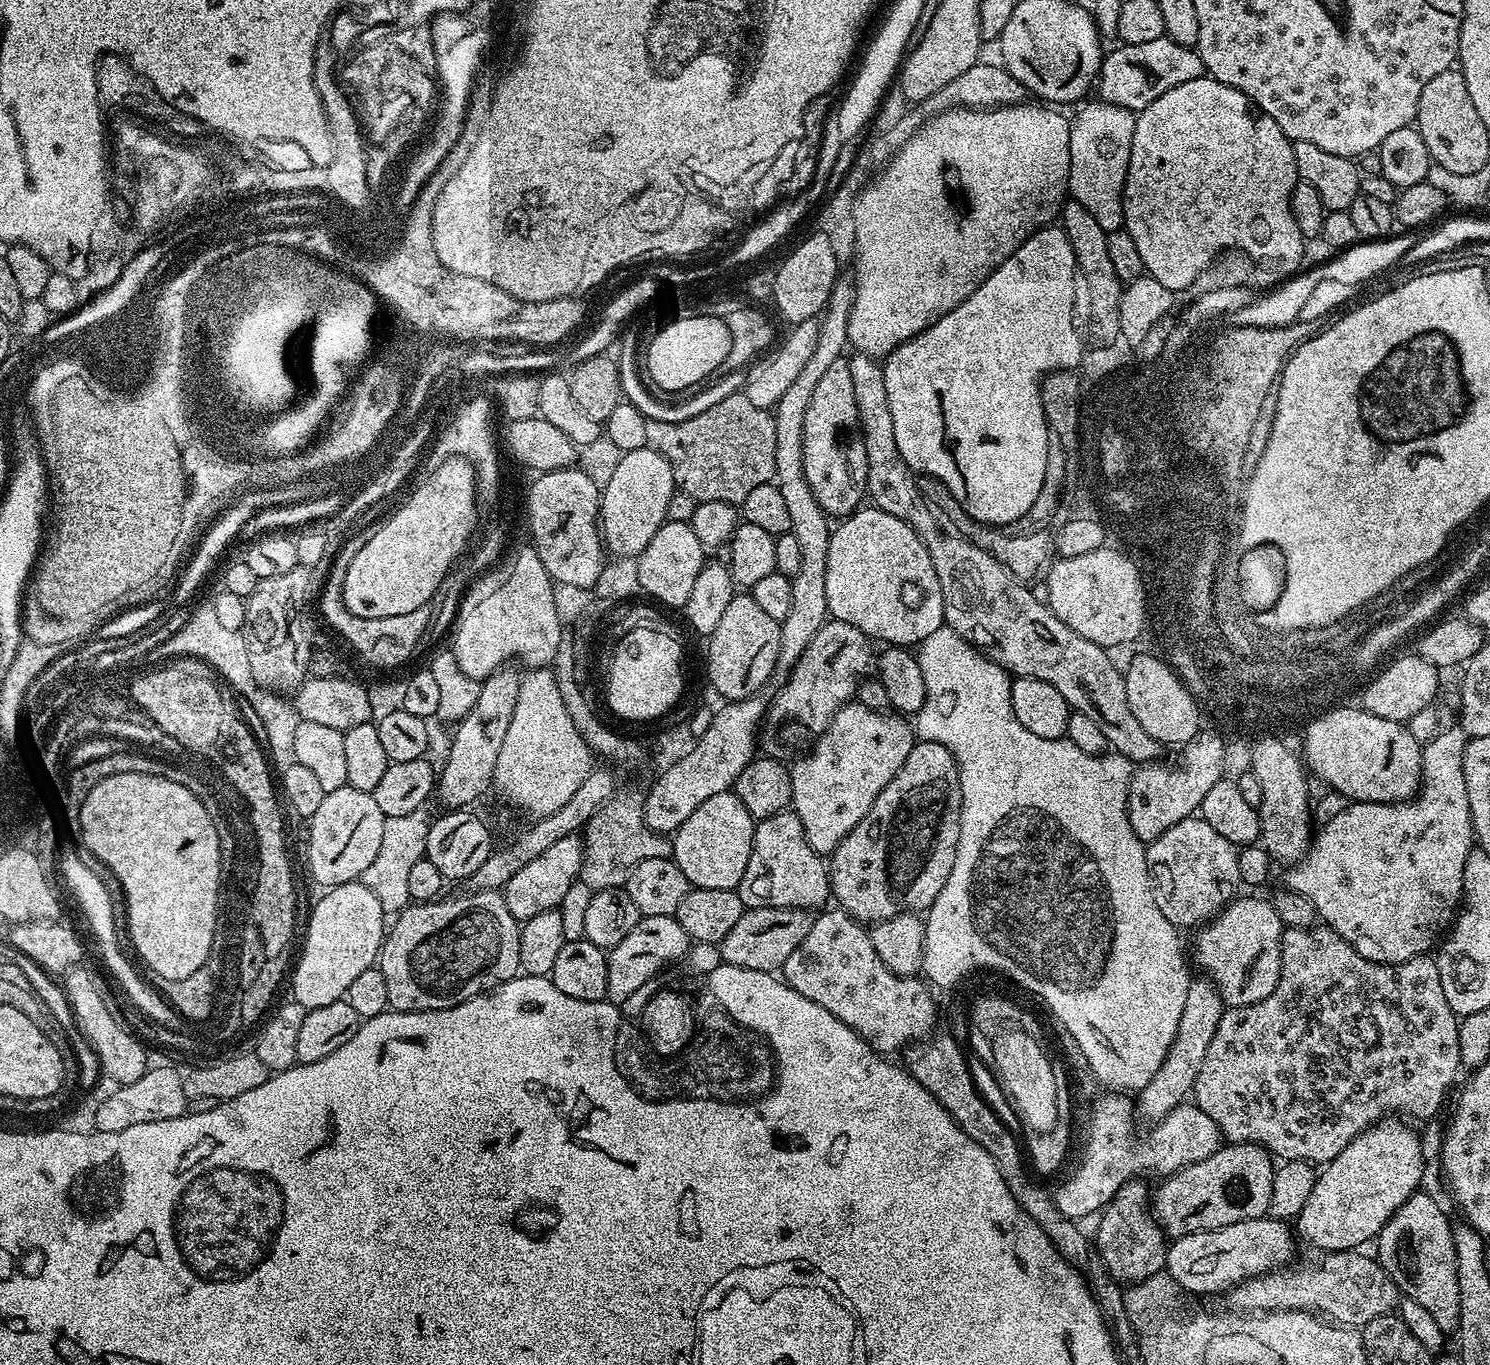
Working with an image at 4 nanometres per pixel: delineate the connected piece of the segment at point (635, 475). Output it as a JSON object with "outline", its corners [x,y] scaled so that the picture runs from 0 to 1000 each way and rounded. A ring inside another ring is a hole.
{"outline":[[[437,327],[418,332],[403,362],[401,389],[406,402],[413,409],[429,407],[434,397],[436,397],[446,382],[449,380],[448,371],[453,360],[451,342],[444,332]]]}

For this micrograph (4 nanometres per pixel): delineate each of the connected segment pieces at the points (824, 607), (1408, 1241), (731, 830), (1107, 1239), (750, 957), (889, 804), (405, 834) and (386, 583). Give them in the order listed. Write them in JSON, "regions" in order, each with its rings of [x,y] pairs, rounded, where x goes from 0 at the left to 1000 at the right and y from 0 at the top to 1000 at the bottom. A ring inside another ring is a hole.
{"regions":[[[[562,204],[561,208],[558,210],[556,223],[553,225],[552,229],[550,232],[549,253],[546,253],[546,260],[541,264],[541,269],[536,273],[536,278],[529,284],[528,289],[525,289],[525,292],[519,300],[521,305],[519,354],[530,374],[531,389],[533,394],[536,394],[536,400],[538,405],[536,421],[532,422],[533,435],[530,437],[530,450],[528,450],[528,453],[523,455],[523,473],[521,483],[521,492],[523,494],[532,492],[536,482],[538,482],[538,476],[541,476],[541,473],[544,473],[544,467],[546,467],[546,464],[549,464],[549,462],[556,453],[556,442],[554,441],[554,406],[557,403],[558,387],[557,379],[549,371],[546,362],[540,352],[540,338],[537,333],[537,327],[538,327],[538,312],[541,297],[544,296],[546,283],[549,283],[549,280],[554,275],[554,271],[557,271],[557,268],[560,268],[560,265],[567,260],[566,255],[570,254],[569,236],[574,215],[574,209],[571,204]]],[[[951,872],[928,898],[928,901],[923,905],[922,909],[923,922],[933,933],[933,936],[937,940],[938,944],[944,952],[953,955],[957,960],[962,965],[962,968],[970,977],[974,977],[980,971],[980,949],[979,948],[979,927],[977,927],[977,916],[976,916],[976,904],[974,903],[975,895],[972,895],[969,885],[956,872]]],[[[493,579],[479,582],[479,585],[474,585],[460,602],[450,613],[450,629],[460,640],[462,648],[474,652],[494,652],[498,646],[498,640],[501,640],[501,632],[503,632],[506,608],[508,601],[505,601],[503,593],[498,590]]],[[[764,863],[756,864],[748,875],[748,878],[737,891],[738,897],[736,900],[734,905],[734,917],[738,919],[741,929],[749,938],[752,938],[752,941],[762,941],[765,938],[772,936],[774,933],[782,931],[784,925],[784,911],[781,900],[779,899],[775,890],[772,887],[772,870],[767,867]]],[[[503,665],[495,673],[495,675],[483,690],[484,704],[490,708],[498,708],[498,711],[511,711],[512,712],[520,713],[526,710],[528,702],[533,699],[536,690],[541,687],[546,673],[544,667],[539,665]]],[[[617,542],[611,549],[608,558],[605,558],[605,564],[603,564],[603,567],[595,573],[595,579],[587,585],[587,590],[584,590],[581,599],[579,599],[557,625],[556,647],[558,656],[566,667],[580,678],[597,674],[604,668],[621,667],[627,658],[632,655],[632,649],[635,649],[635,643],[638,643],[638,637],[640,637],[644,610],[644,565],[640,552],[630,544]]],[[[287,591],[276,594],[272,597],[263,597],[258,599],[256,605],[256,618],[254,627],[246,636],[242,645],[246,648],[253,658],[259,670],[267,670],[273,664],[275,658],[273,651],[274,641],[278,632],[284,629],[285,617],[288,611],[290,596]]],[[[301,334],[288,347],[277,360],[277,364],[252,388],[251,394],[244,400],[232,418],[230,438],[232,447],[243,453],[260,453],[262,451],[273,450],[289,440],[289,437],[295,431],[298,421],[303,412],[311,404],[311,401],[319,390],[319,347],[317,340],[312,335]]]]}

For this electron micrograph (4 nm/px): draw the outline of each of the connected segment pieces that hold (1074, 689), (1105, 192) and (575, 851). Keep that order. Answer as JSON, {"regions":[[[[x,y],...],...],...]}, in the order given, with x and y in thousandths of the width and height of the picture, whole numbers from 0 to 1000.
{"regions":[[[[572,259],[568,262],[570,268],[570,280],[573,280],[573,295],[576,300],[576,313],[577,322],[581,327],[581,341],[583,342],[583,357],[581,363],[587,371],[591,372],[595,377],[600,377],[600,379],[605,379],[619,394],[621,403],[624,403],[624,412],[627,412],[627,418],[630,418],[630,429],[632,429],[632,441],[634,442],[634,456],[644,465],[649,472],[658,475],[667,486],[671,487],[674,492],[680,496],[691,495],[699,500],[705,500],[713,511],[715,511],[719,522],[729,523],[740,535],[742,546],[747,552],[754,554],[760,558],[776,558],[783,551],[782,546],[777,544],[766,531],[764,526],[758,523],[758,514],[756,514],[756,500],[754,492],[749,490],[746,484],[744,475],[738,472],[732,470],[732,467],[726,467],[715,456],[707,451],[700,439],[698,440],[689,431],[687,424],[683,423],[672,412],[665,407],[662,403],[657,402],[648,394],[639,394],[634,391],[628,384],[623,371],[621,371],[617,355],[609,339],[603,333],[603,324],[600,324],[600,306],[597,306],[597,295],[595,292],[595,280],[593,269],[586,262],[579,259]]],[[[726,75],[721,80],[722,86],[720,84],[718,88],[717,141],[719,146],[732,154],[741,170],[751,170],[754,166],[754,134],[763,83],[750,76],[730,75]]],[[[389,612],[374,614],[372,620],[367,621],[361,629],[356,629],[338,649],[340,667],[342,667],[346,674],[351,675],[358,673],[358,670],[364,670],[364,667],[375,666],[377,658],[380,658],[380,652],[387,647],[391,628],[392,617]]]]}

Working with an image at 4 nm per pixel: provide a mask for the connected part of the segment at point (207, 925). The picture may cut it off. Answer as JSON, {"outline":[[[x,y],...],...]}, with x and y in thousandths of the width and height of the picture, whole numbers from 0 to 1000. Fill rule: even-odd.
{"outline":[[[83,566],[70,568],[69,571],[66,571],[60,579],[59,582],[56,584],[53,591],[52,603],[54,603],[54,612],[56,615],[57,620],[62,624],[61,626],[67,633],[70,632],[78,641],[78,645],[81,647],[79,648],[80,653],[84,653],[88,659],[89,683],[91,683],[91,692],[93,692],[94,697],[111,715],[125,715],[126,712],[129,712],[129,710],[132,710],[132,706],[134,706],[135,703],[141,699],[143,688],[142,673],[144,673],[142,659],[144,659],[145,640],[148,634],[146,612],[144,611],[144,602],[136,590],[136,588],[126,578],[125,575],[120,575],[119,572],[112,571],[110,568],[99,566]]]}

